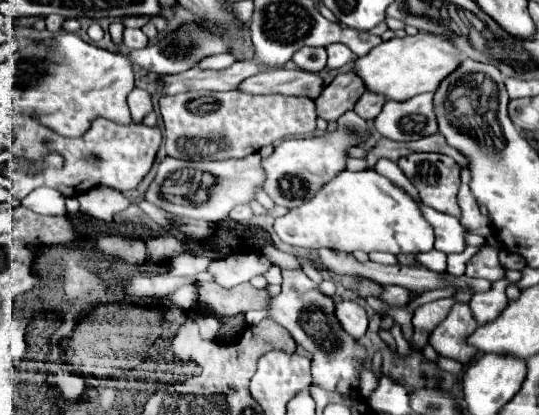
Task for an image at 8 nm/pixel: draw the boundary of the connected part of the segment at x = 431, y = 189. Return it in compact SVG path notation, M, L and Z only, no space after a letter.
M411 153L401 157L397 163L419 189L421 201L425 201L425 205L459 217L459 165L451 157L441 153Z

